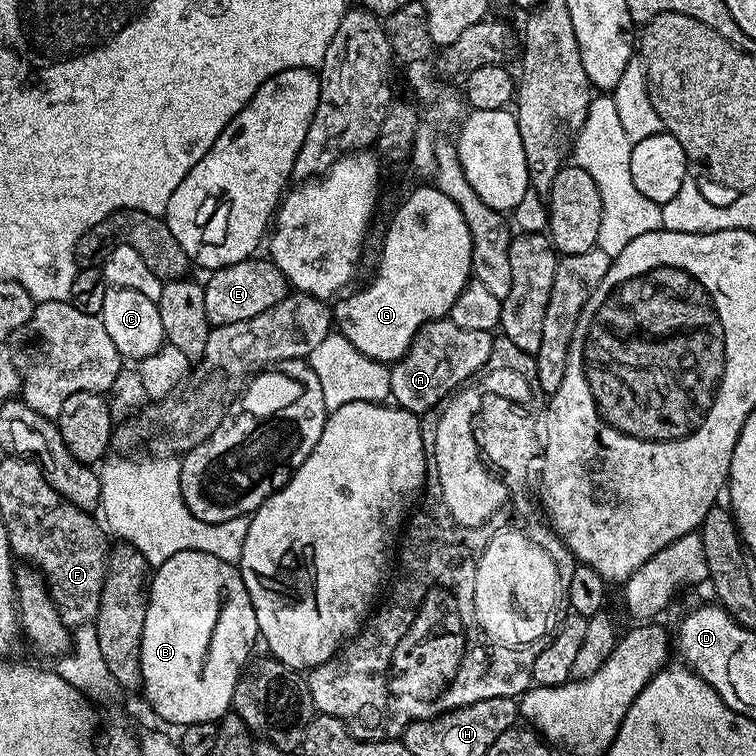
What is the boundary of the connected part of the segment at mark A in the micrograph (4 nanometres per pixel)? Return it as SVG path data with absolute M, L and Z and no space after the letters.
M450 318L430 321L412 339L408 353L391 365L391 399L407 412L417 414L437 407L447 401L461 385L471 381L481 371L480 367L488 364L493 339L492 332L462 330L454 326Z

